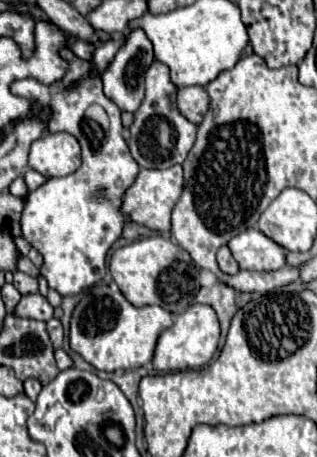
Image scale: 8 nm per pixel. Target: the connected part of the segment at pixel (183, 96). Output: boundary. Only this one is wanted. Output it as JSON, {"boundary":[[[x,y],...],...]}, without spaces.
{"boundary":[[[180,87],[178,95],[176,95],[176,107],[178,111],[192,121],[194,125],[198,125],[204,117],[204,113],[208,111],[208,93],[204,87]]]}

